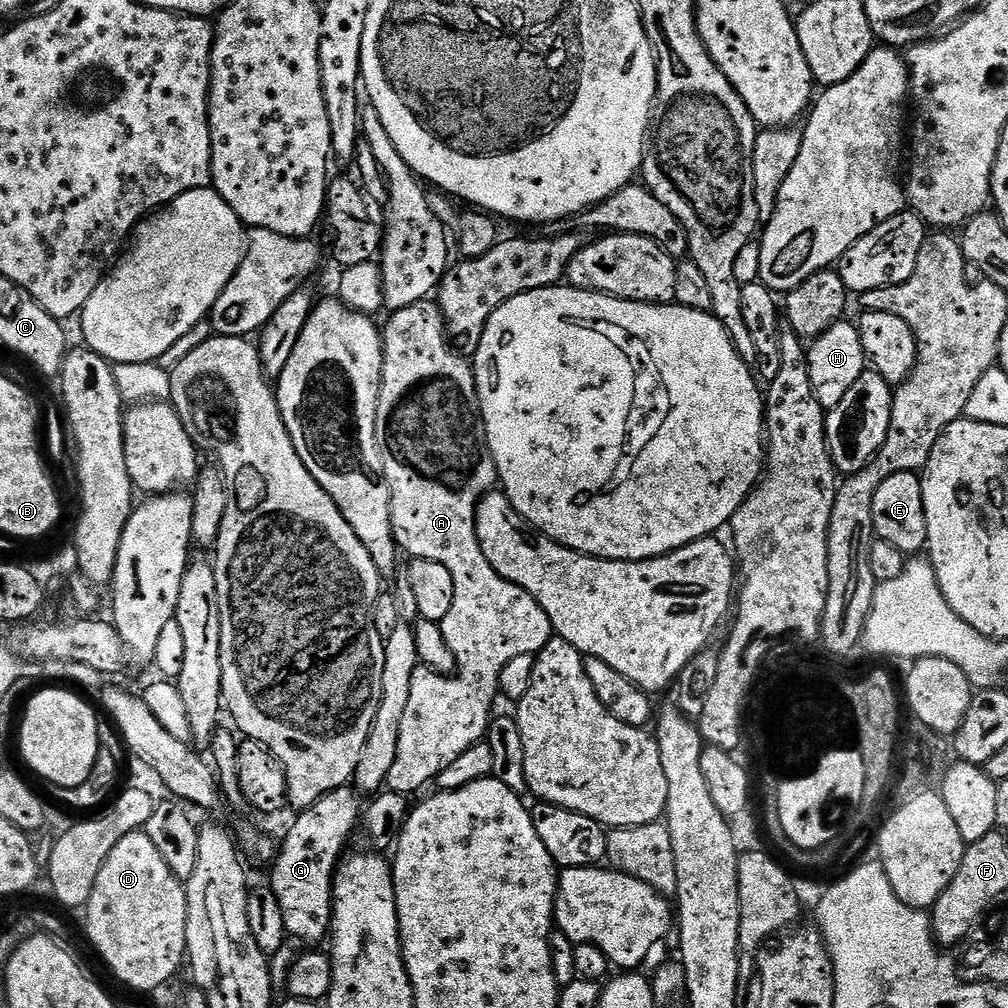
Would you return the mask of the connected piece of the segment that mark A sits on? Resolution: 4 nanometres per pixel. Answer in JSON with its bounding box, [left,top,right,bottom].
[377,299,554,797]

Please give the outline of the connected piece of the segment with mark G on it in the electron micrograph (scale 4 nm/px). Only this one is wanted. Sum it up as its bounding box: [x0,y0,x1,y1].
[270,786,362,946]

